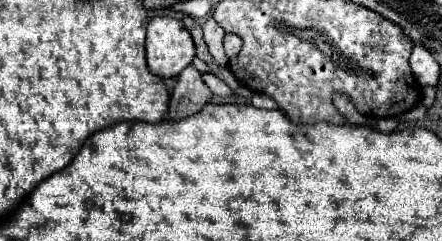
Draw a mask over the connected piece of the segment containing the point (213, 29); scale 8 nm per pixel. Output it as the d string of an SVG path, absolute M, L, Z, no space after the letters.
M209 17L209 19L203 23L203 39L205 39L207 47L209 47L211 57L213 57L219 65L227 65L227 57L225 57L225 53L223 53L223 37L225 37L225 31L217 25L215 19Z

